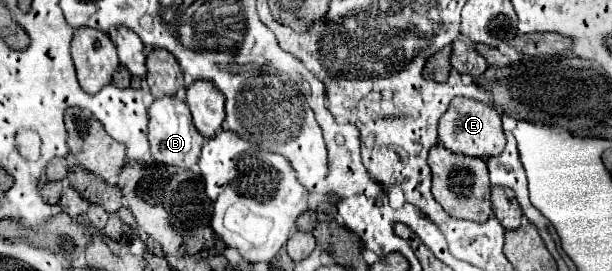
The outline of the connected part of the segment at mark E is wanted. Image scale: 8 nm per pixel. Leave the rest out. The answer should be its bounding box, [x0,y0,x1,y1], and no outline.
[438,97,506,159]

